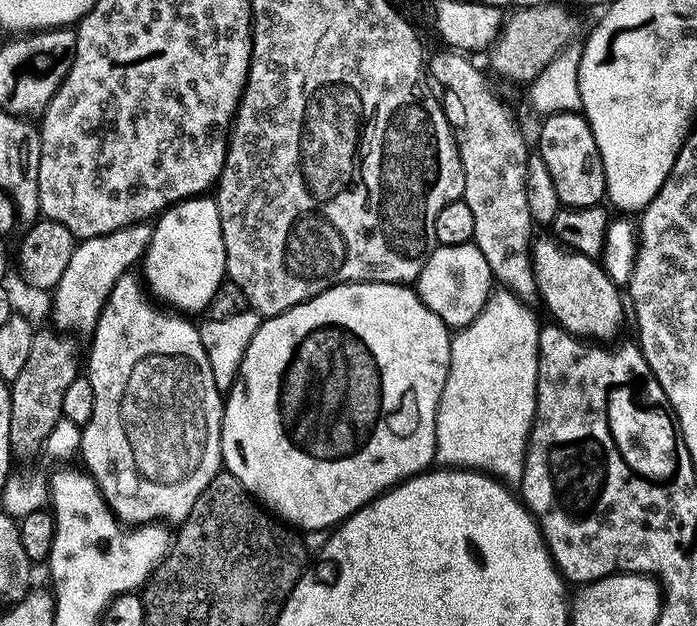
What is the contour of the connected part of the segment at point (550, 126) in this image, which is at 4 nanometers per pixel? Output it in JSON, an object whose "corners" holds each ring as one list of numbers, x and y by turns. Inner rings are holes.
{"corners":[[579,111,559,112,549,115,540,128,540,148,538,155,546,162,546,170,550,170,550,178,554,178,554,190,558,190,558,198,565,208,595,209,601,199,605,199,606,170,602,164,602,154,598,150,598,142,594,140,592,127]]}

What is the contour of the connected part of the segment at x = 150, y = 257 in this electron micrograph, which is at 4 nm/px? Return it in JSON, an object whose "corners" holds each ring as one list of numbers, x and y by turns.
{"corners":[[201,194,190,200,182,200,165,208,155,224,156,228,151,229,152,240,142,257,142,280,147,291,157,301,165,300,160,302,169,309,179,310,184,314,203,313,226,280,222,222,218,218,215,199]]}

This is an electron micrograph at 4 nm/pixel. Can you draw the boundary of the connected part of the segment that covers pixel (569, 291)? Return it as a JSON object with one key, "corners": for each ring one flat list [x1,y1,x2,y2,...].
{"corners":[[539,240,535,241,530,255,532,268,536,271,536,290,552,315,549,317,574,336,592,342,611,341,608,339,619,330,624,320,626,300,618,285,604,271,603,263,580,252,565,250,557,241,556,245,552,240]]}

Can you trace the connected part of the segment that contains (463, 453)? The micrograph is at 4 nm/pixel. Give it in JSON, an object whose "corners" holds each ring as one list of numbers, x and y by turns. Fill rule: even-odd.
{"corners":[[493,291,482,314,452,336,448,377,436,412,436,460,441,465,487,472,509,486,519,485,524,473,524,455,528,453,528,434,536,418,536,371,540,353,538,323,528,308,531,307,510,291]]}

